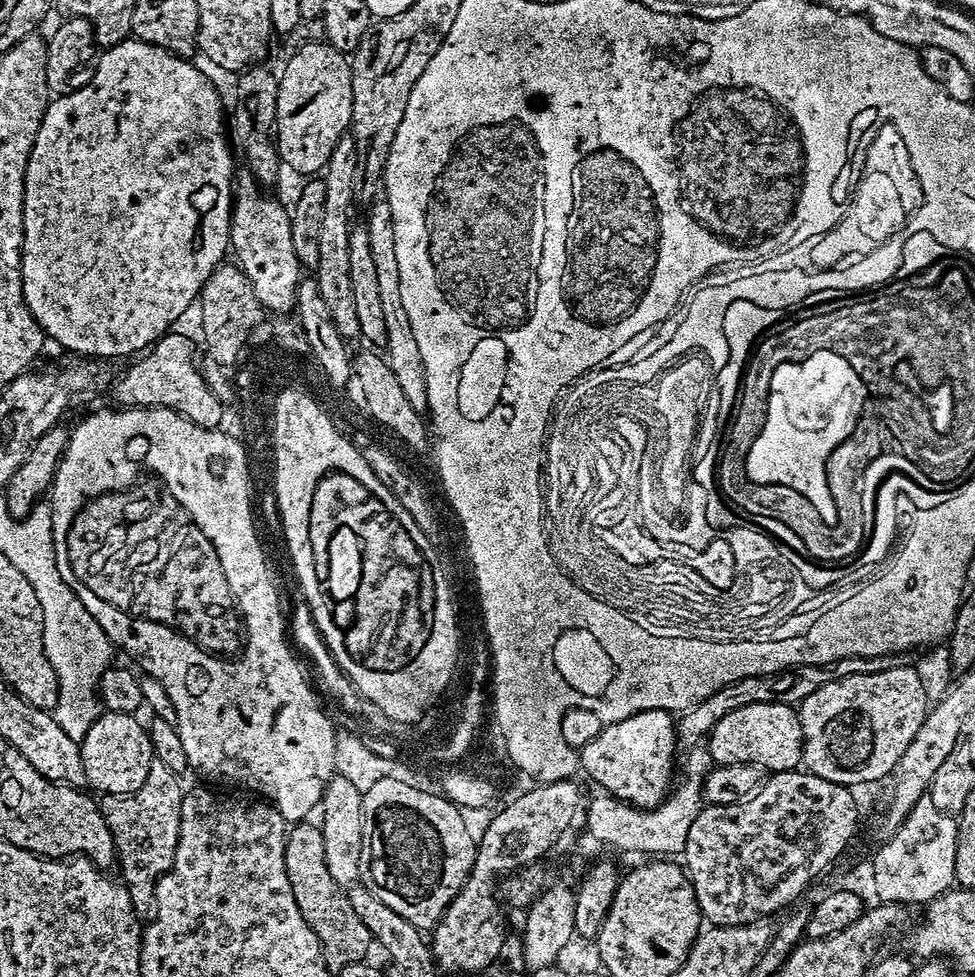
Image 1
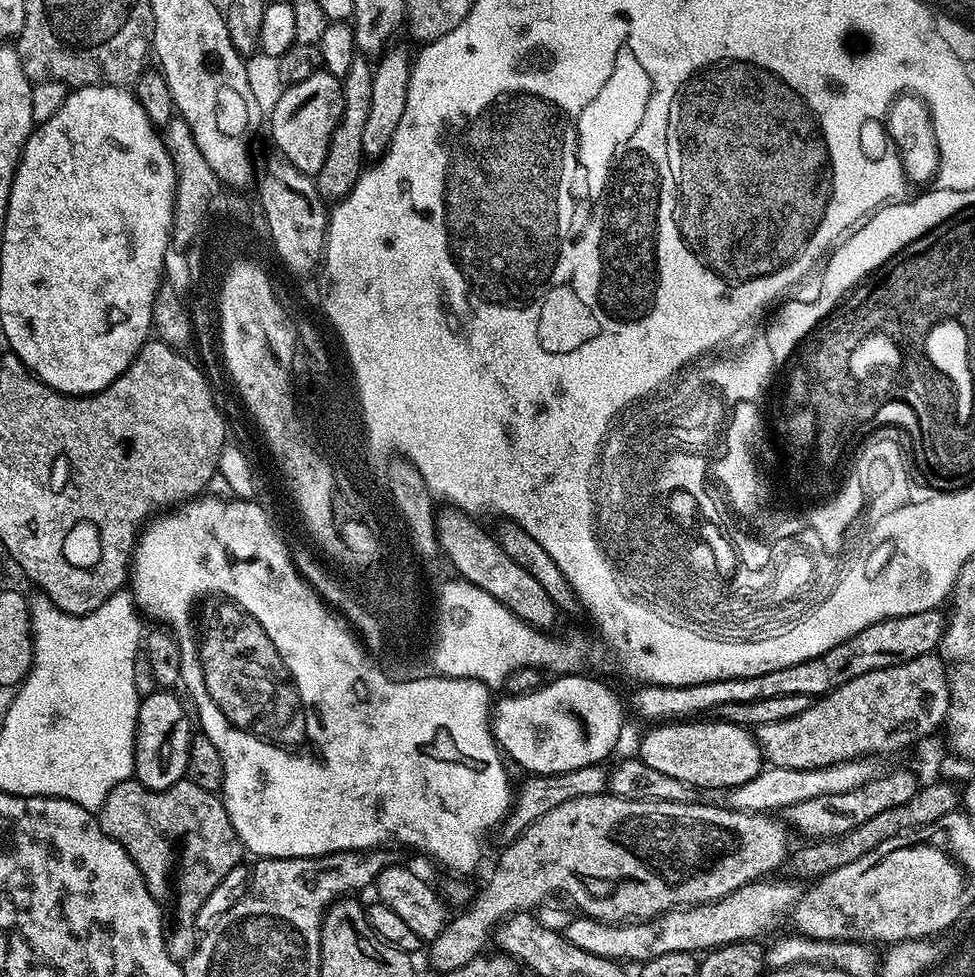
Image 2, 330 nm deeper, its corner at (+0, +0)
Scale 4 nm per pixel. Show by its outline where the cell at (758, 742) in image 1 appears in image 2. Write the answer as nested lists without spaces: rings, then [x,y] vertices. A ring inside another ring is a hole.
[[[700,718],[695,722],[660,722],[640,740],[639,759],[646,762],[654,770],[662,774],[670,774],[670,778],[678,778],[678,782],[691,784],[697,790],[703,788],[720,788],[727,790],[742,786],[742,782],[750,782],[760,773],[762,757],[760,748],[756,745],[755,735],[749,729],[740,727],[739,724],[730,724],[719,718]]]

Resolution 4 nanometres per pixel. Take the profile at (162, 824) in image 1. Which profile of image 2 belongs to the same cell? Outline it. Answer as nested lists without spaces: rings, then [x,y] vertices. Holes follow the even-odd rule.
[[[133,778],[123,780],[118,786],[114,786],[114,790],[110,790],[110,794],[106,794],[106,802],[98,809],[98,819],[102,831],[123,846],[126,854],[141,871],[149,894],[170,921],[166,932],[168,952],[176,961],[183,961],[186,953],[198,943],[196,915],[199,908],[222,878],[242,860],[242,845],[224,808],[223,799],[215,792],[202,790],[202,786],[194,786],[194,782],[187,778],[179,780],[166,790],[150,790]]]

